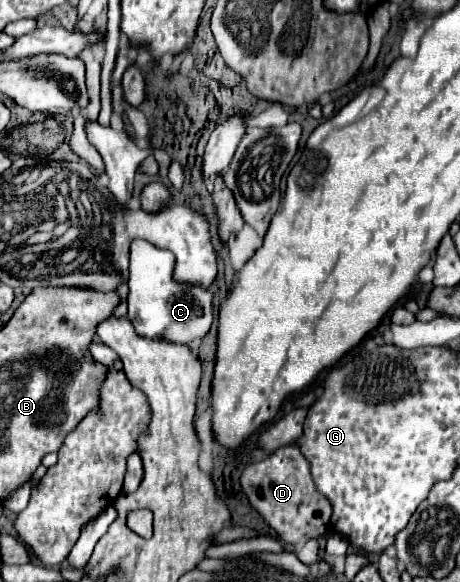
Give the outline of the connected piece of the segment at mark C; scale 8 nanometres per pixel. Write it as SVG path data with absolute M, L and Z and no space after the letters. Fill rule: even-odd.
M136 239L130 247L130 279L128 279L128 317L142 337L162 337L174 343L190 343L208 333L214 321L212 293L202 287L178 285L172 279L174 257L148 241Z

